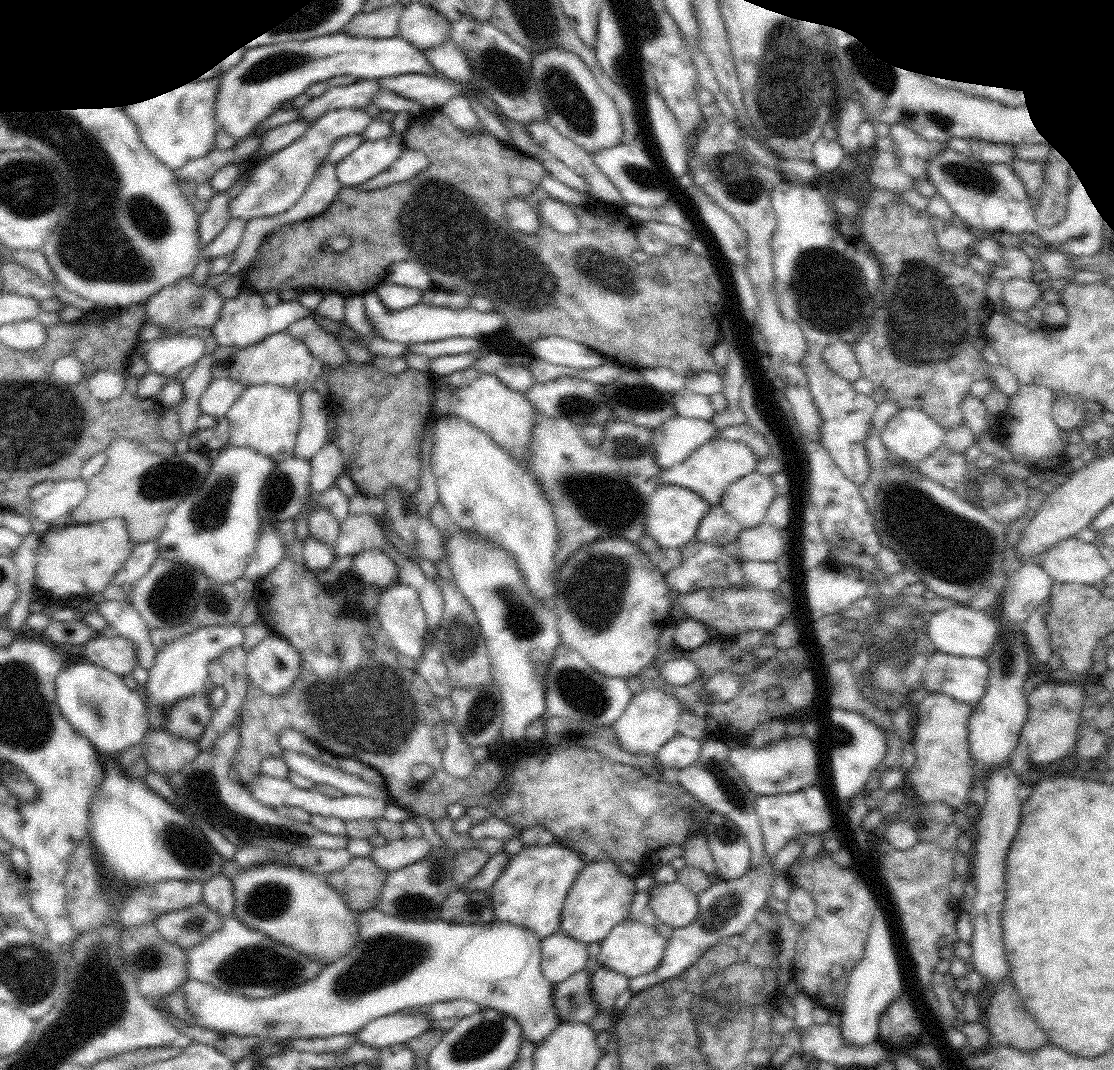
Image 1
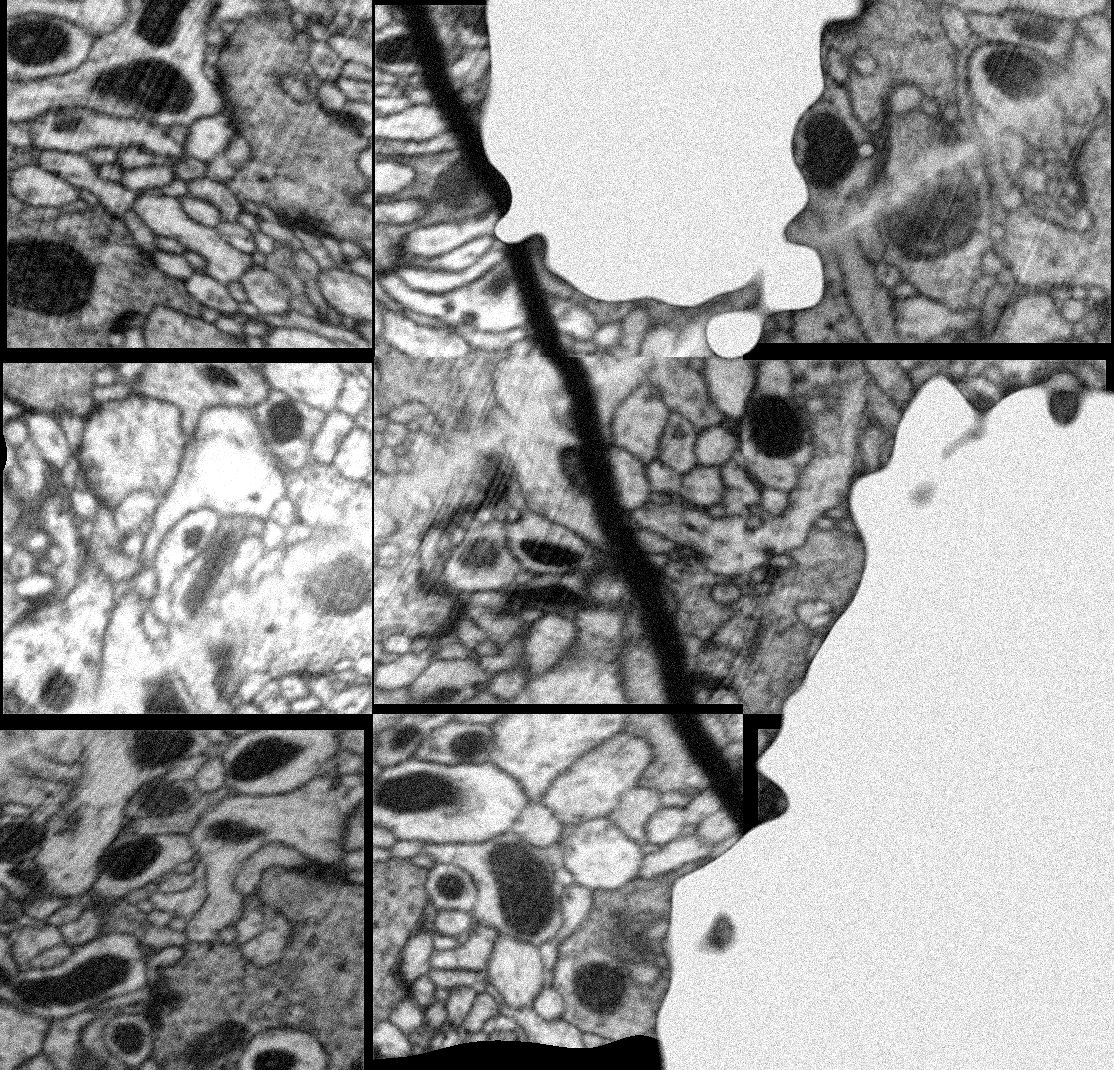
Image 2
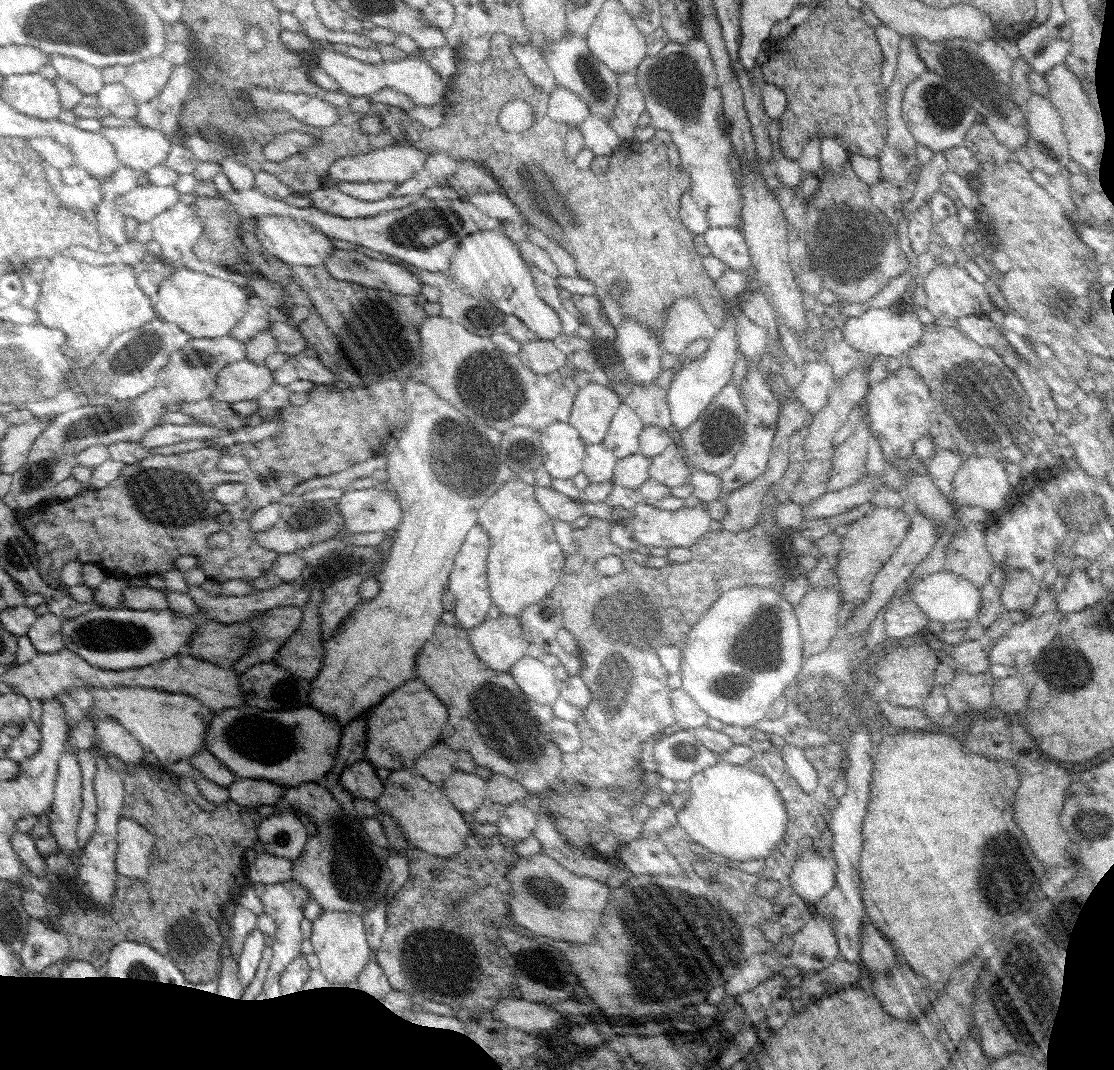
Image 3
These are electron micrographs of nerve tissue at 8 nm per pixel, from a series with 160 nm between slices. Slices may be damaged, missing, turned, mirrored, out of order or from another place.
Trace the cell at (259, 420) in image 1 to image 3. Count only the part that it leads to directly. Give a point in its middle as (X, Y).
(208, 307)

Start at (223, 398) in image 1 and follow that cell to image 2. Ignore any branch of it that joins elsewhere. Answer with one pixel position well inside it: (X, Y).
(267, 291)

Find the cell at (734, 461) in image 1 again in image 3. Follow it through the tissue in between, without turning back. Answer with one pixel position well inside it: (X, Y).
(594, 408)

